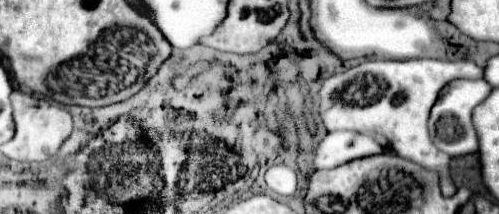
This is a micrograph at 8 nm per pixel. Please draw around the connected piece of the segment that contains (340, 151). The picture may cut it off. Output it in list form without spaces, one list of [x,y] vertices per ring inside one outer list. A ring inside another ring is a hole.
[[[348,130],[330,132],[316,148],[314,168],[316,170],[336,168],[350,160],[372,156],[372,154],[382,154],[382,152],[384,152],[384,148],[366,134],[348,132]]]

